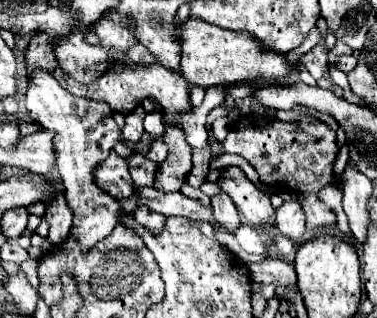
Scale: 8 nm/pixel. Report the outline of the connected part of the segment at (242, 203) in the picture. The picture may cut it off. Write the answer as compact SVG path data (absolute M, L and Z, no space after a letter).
M222 168L222 178L218 182L222 190L234 200L238 212L242 218L250 224L270 224L276 226L274 222L274 208L270 204L270 196L262 194L246 176L240 168Z

